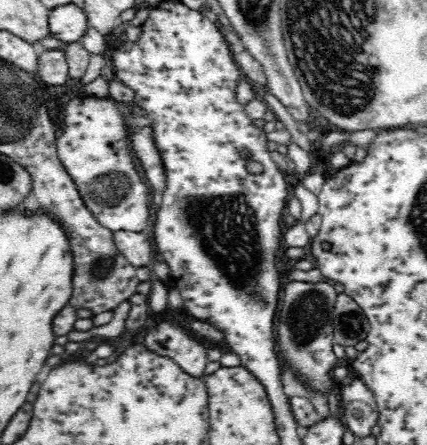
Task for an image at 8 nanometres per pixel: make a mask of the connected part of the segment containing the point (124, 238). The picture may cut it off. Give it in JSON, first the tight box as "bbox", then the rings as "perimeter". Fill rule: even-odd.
{"bbox":[116,231,151,267],"perimeter":[[[120,231],[116,234],[117,247],[120,253],[134,267],[147,266],[151,262],[151,242],[143,232]]]}

